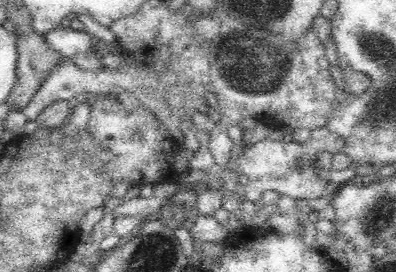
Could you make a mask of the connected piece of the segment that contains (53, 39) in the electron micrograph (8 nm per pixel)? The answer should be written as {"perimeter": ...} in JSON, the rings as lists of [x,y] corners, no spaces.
{"perimeter":[[[59,27],[46,33],[45,40],[62,57],[72,58],[76,53],[92,49],[94,38],[85,31]]]}

